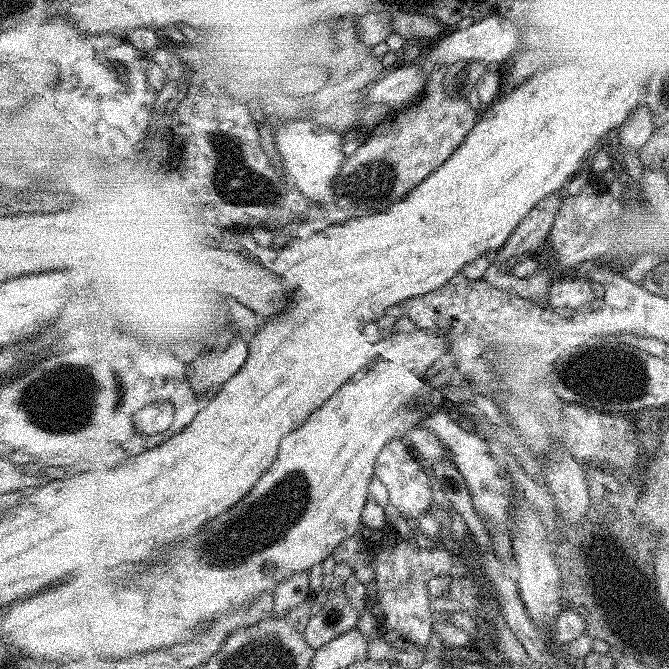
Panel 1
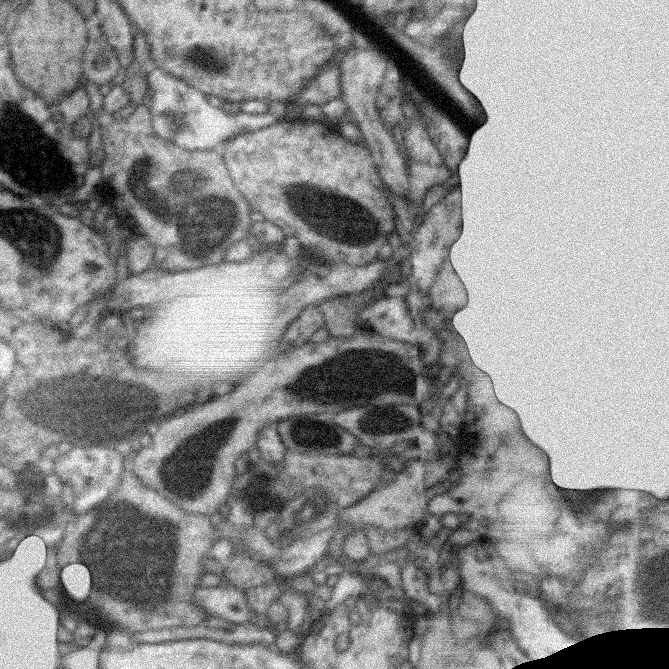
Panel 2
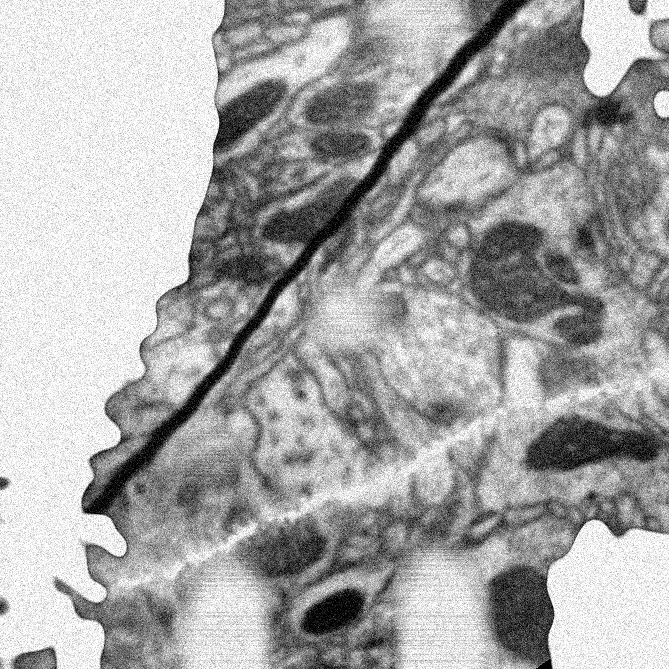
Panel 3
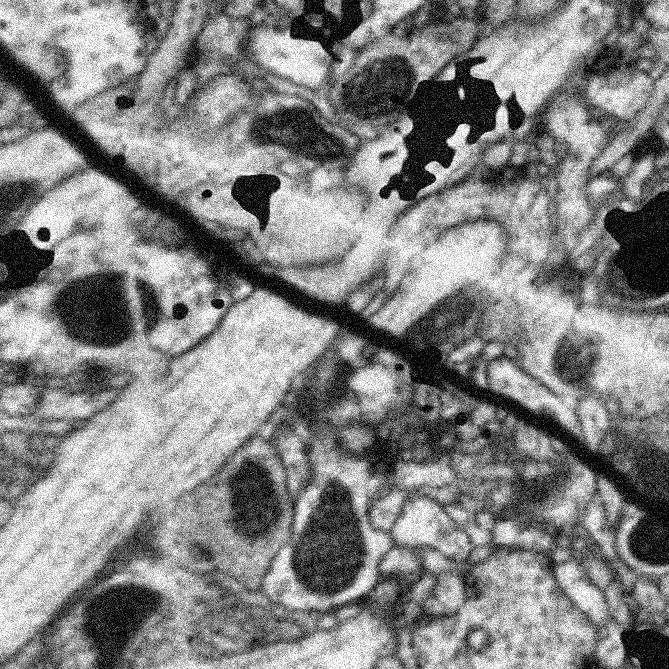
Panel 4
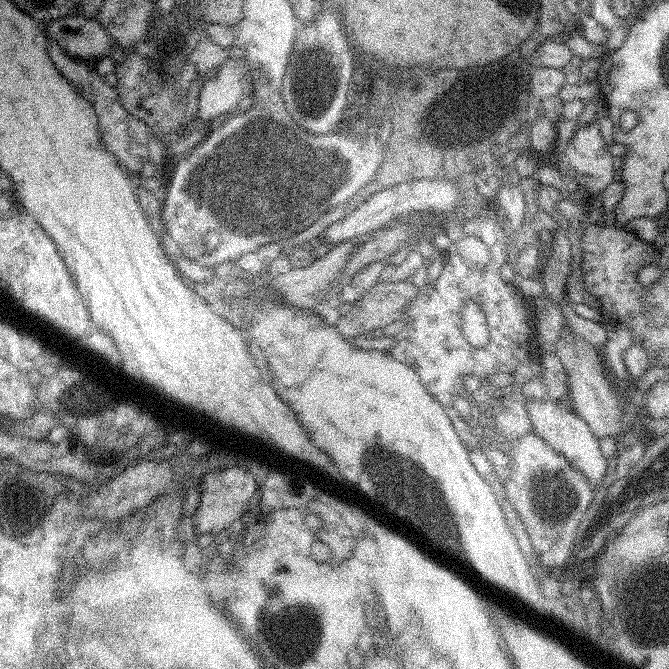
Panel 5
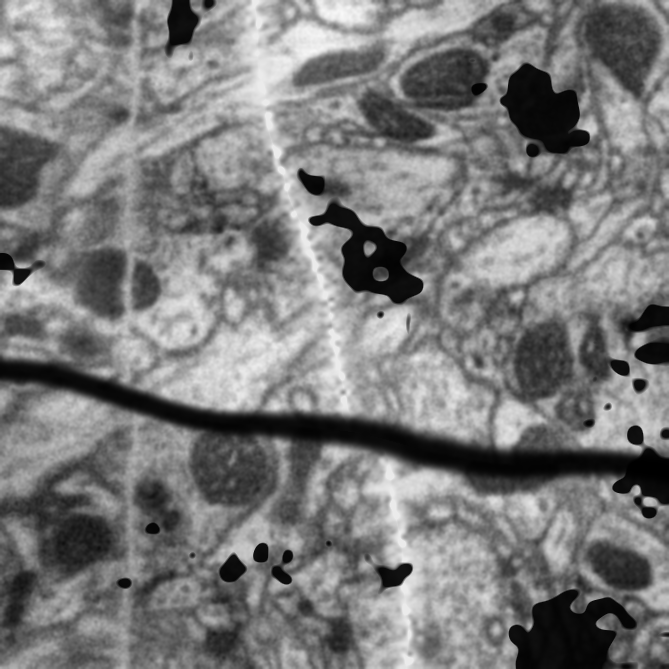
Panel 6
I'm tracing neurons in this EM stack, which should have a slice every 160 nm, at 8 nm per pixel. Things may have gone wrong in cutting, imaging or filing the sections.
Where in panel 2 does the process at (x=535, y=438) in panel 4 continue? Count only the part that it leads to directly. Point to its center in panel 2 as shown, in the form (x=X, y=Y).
(x=300, y=176)

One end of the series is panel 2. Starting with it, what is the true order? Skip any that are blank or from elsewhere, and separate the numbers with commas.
2, 3, 6, 4, 1, 5

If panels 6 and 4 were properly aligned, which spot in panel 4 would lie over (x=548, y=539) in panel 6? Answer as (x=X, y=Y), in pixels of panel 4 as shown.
(x=603, y=536)

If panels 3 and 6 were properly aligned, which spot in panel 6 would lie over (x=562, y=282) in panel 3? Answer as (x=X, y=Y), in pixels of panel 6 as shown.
(x=592, y=365)

